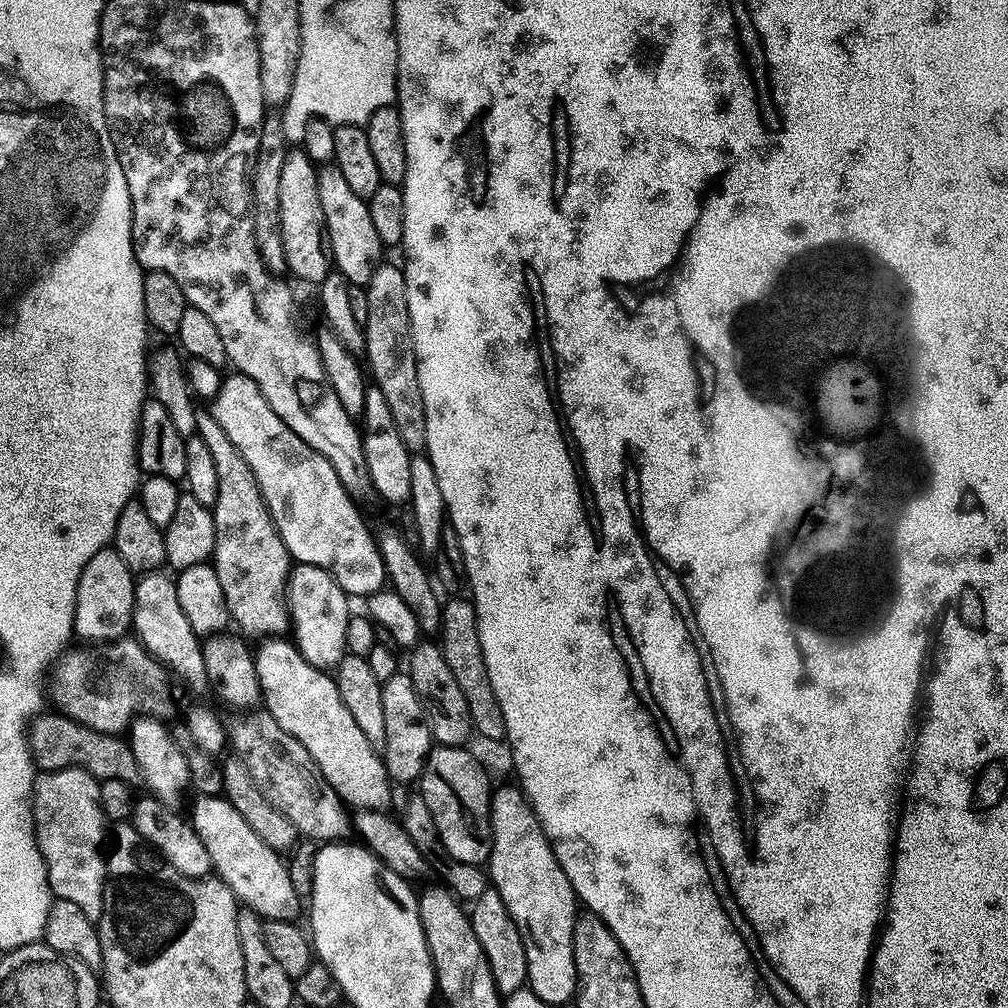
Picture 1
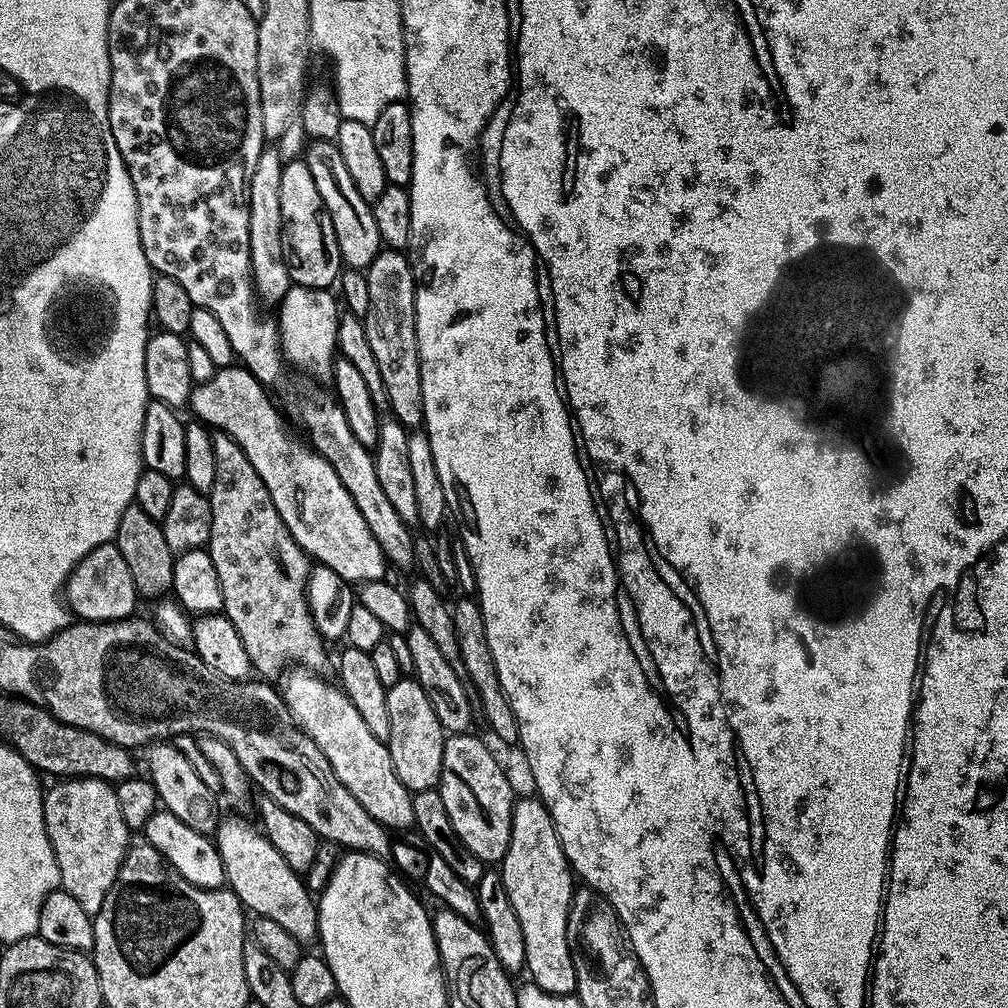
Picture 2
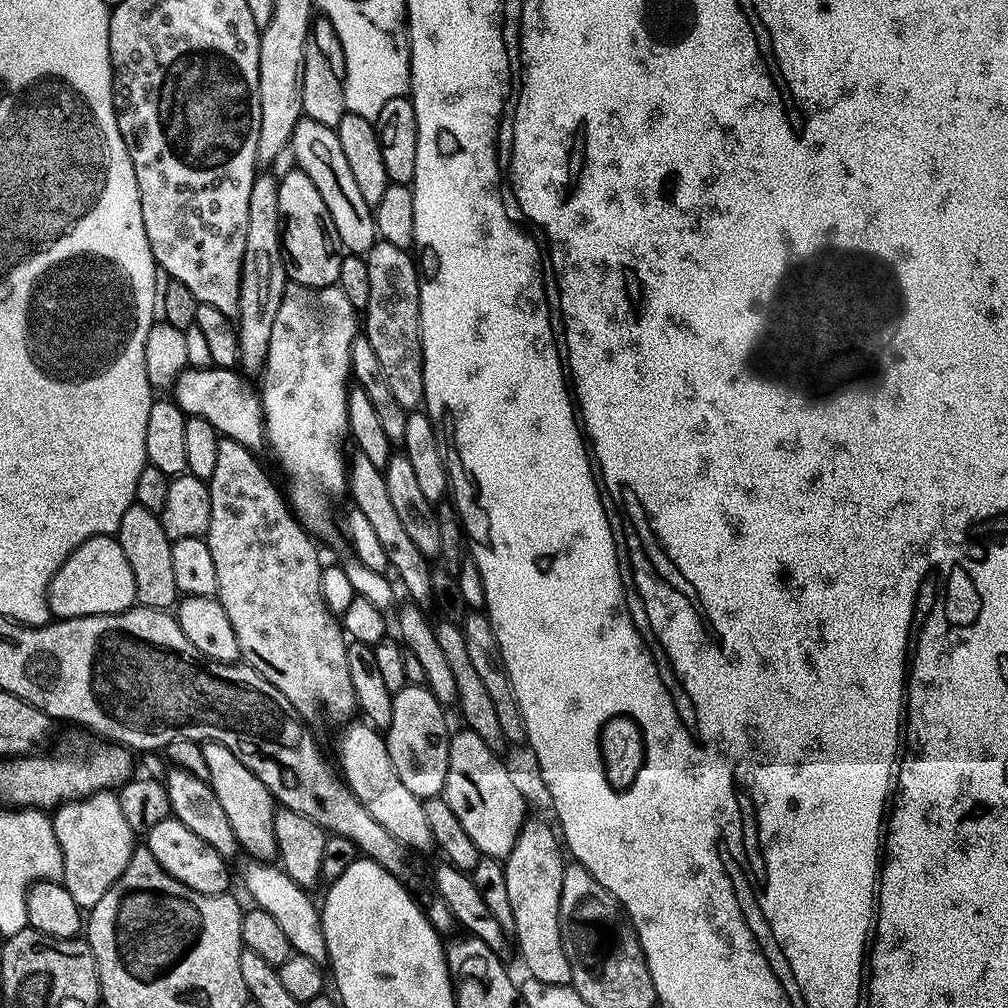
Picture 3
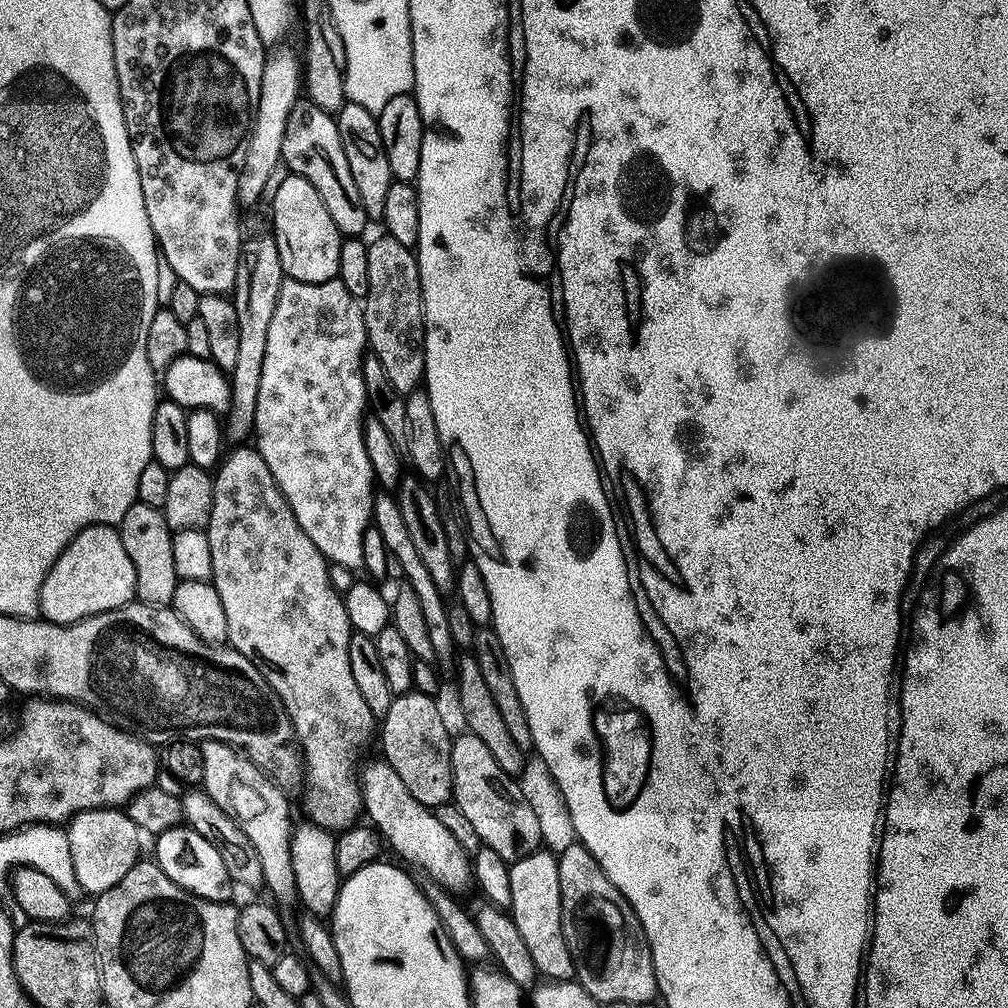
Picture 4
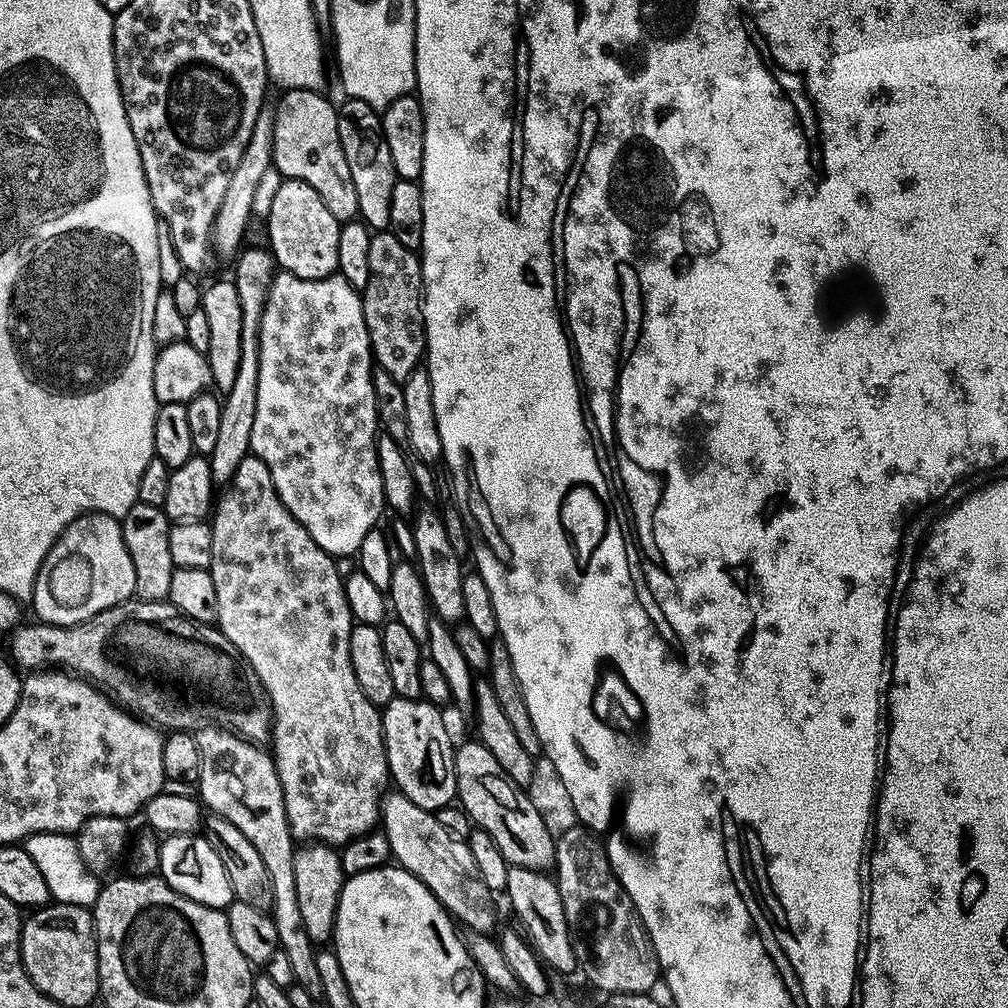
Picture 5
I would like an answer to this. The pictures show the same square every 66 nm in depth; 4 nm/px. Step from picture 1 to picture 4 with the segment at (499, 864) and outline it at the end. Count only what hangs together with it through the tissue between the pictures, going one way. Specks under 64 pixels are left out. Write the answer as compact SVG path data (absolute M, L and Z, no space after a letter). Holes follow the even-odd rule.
M537 850L528 856L521 856L510 864L510 898L512 907L510 915L517 926L529 951L530 958L536 967L537 973L549 981L571 981L574 976L570 950L566 946L566 938L562 934L562 894L558 882L558 859L552 852Z

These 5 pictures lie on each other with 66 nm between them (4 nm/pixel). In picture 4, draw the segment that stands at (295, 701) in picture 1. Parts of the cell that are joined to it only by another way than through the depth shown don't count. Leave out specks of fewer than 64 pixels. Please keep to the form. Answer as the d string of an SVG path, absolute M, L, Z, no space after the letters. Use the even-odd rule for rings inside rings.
M377 758L373 764L365 763L360 772L360 790L364 794L363 811L370 821L371 827L382 837L404 860L409 860L425 876L429 876L453 894L461 894L473 883L472 862L469 853L442 822L438 822L435 811L418 802L410 790L406 790L406 782L394 774L387 760Z

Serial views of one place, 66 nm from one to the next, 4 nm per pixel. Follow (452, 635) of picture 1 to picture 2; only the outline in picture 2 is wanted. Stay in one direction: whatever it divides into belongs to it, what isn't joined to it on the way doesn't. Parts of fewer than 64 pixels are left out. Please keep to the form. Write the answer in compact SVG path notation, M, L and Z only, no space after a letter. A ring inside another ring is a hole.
M460 598L457 604L451 605L454 620L454 634L458 636L458 654L462 654L464 663L463 675L467 683L480 695L480 704L484 707L484 716L488 719L487 727L494 734L498 734L503 741L515 744L519 741L520 731L518 722L514 718L514 710L498 682L498 670L494 666L494 658L490 654L490 646L486 642L486 626L482 618L479 603L472 598Z

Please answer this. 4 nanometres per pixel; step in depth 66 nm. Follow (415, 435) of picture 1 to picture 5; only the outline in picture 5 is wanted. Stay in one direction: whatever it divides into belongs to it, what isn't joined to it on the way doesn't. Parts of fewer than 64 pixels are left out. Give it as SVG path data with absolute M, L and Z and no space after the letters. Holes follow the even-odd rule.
M387 230L372 232L370 278L362 289L366 330L370 334L372 355L379 371L403 382L426 356L424 338L424 279L420 257Z

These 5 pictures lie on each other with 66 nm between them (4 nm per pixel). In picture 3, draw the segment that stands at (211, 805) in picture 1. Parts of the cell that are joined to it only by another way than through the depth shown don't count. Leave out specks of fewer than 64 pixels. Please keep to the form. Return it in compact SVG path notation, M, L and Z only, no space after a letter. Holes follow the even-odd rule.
M248 862L244 868L244 888L252 895L251 903L255 907L266 910L266 914L271 914L278 926L290 938L290 946L293 952L306 954L306 958L314 958L322 966L328 964L328 951L326 950L326 938L322 930L322 918L320 908L311 900L309 893L305 889L299 888L285 874L284 869L272 862Z

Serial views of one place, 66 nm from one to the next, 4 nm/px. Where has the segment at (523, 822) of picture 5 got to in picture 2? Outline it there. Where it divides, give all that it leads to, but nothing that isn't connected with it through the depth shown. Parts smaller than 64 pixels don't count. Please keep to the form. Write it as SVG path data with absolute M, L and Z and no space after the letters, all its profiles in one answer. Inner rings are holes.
M471 731L452 734L444 741L438 791L454 822L454 834L486 866L499 865L510 846L514 795L506 776L479 735Z

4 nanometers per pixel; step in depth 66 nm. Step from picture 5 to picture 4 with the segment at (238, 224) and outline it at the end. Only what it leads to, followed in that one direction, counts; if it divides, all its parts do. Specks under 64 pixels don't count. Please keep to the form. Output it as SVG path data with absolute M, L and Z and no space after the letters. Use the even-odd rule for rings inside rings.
M276 46L265 55L262 70L262 86L258 94L258 110L252 127L252 137L246 146L246 158L238 178L237 203L241 206L252 206L263 197L263 190L274 166L281 161L282 138L286 138L286 122L290 119L290 110L302 96L302 60L292 48Z

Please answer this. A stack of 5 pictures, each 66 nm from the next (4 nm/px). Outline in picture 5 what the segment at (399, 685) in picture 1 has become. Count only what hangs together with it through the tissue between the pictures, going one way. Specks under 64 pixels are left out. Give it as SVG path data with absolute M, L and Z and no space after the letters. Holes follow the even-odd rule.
M396 696L389 704L383 705L384 749L388 759L388 770L393 785L397 784L399 795L410 798L414 806L422 806L428 812L449 807L457 799L456 795L456 758L454 743L448 728L444 725L444 716L439 707L428 700L407 700Z

